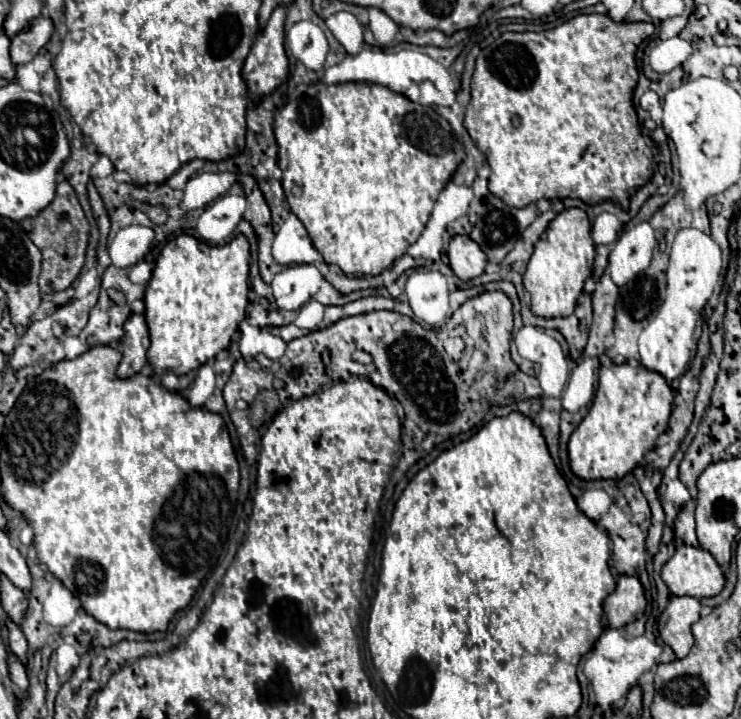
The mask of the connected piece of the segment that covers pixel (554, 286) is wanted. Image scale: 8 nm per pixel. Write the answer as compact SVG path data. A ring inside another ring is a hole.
M568 208L560 212L540 236L524 272L524 290L532 296L530 310L534 316L560 318L574 312L576 300L582 294L584 280L592 274L594 242L590 236L590 220L584 210Z

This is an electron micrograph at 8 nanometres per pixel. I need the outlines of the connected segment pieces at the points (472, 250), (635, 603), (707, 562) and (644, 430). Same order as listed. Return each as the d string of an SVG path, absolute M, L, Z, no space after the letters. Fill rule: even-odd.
M454 236L450 240L448 260L450 260L452 272L462 282L480 276L484 272L486 262L488 262L482 248L474 240L470 240L468 236Z
M618 576L616 590L604 602L604 614L608 626L622 628L634 620L638 620L646 610L644 590L638 578L634 576Z
M682 546L664 564L662 580L676 596L716 596L724 588L724 572L710 552Z
M640 364L602 366L598 374L598 390L592 408L568 440L568 460L572 472L582 480L620 480L626 474L630 474L642 462L644 454L654 448L654 442L658 438L656 426L668 426L672 402L674 402L674 390L660 374L650 372Z

